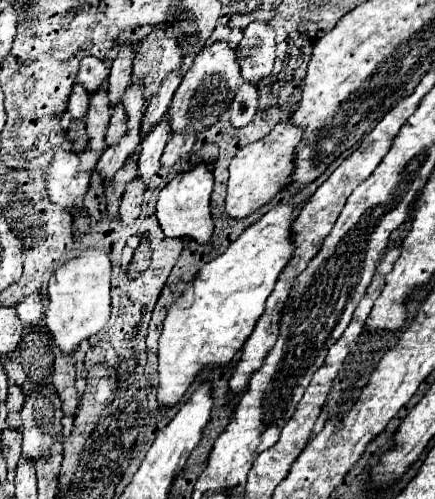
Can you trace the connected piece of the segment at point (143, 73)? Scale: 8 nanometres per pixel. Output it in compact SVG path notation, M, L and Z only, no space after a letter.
M154 31L148 37L144 37L138 45L134 45L134 71L132 71L132 77L134 77L134 81L144 85L146 99L156 95L156 91L158 91L160 83L164 81L164 77L180 65L180 59L182 59L182 55L180 55L180 47L176 47L176 39L168 37L164 31Z

